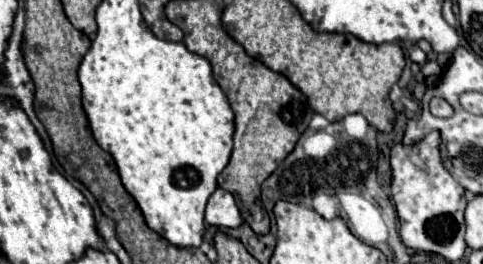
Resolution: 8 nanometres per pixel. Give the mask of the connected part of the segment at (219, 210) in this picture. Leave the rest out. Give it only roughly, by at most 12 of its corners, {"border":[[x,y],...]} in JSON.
{"border":[[217,189],[205,209],[213,227],[235,229],[243,223],[235,197]]}

